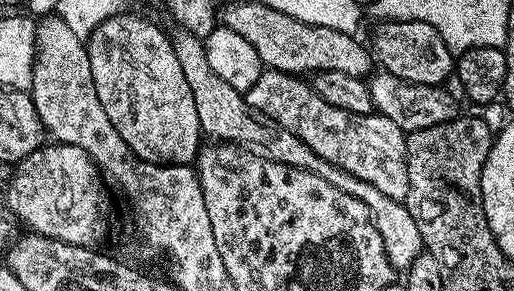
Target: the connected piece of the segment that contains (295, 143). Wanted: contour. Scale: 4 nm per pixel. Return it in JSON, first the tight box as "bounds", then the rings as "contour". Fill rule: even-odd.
{"bounds":[171,28,424,272],"contour":[[[180,28],[177,34],[171,35],[174,53],[178,56],[179,65],[182,68],[186,81],[190,84],[190,91],[193,92],[195,107],[198,110],[198,120],[201,128],[209,139],[220,144],[239,144],[244,148],[262,148],[267,157],[282,162],[287,166],[293,166],[299,170],[309,170],[318,176],[322,176],[330,184],[366,204],[366,208],[372,214],[372,223],[378,228],[382,236],[384,251],[390,261],[392,261],[393,271],[404,272],[410,264],[424,250],[424,241],[418,232],[418,224],[414,224],[414,216],[410,216],[407,206],[403,202],[394,200],[390,196],[382,196],[374,184],[366,184],[366,180],[358,180],[350,172],[322,160],[311,150],[294,132],[282,128],[270,116],[266,116],[262,111],[255,110],[248,102],[247,97],[226,84],[217,73],[210,68],[209,61],[206,60],[204,44],[199,33],[187,28]]]}

